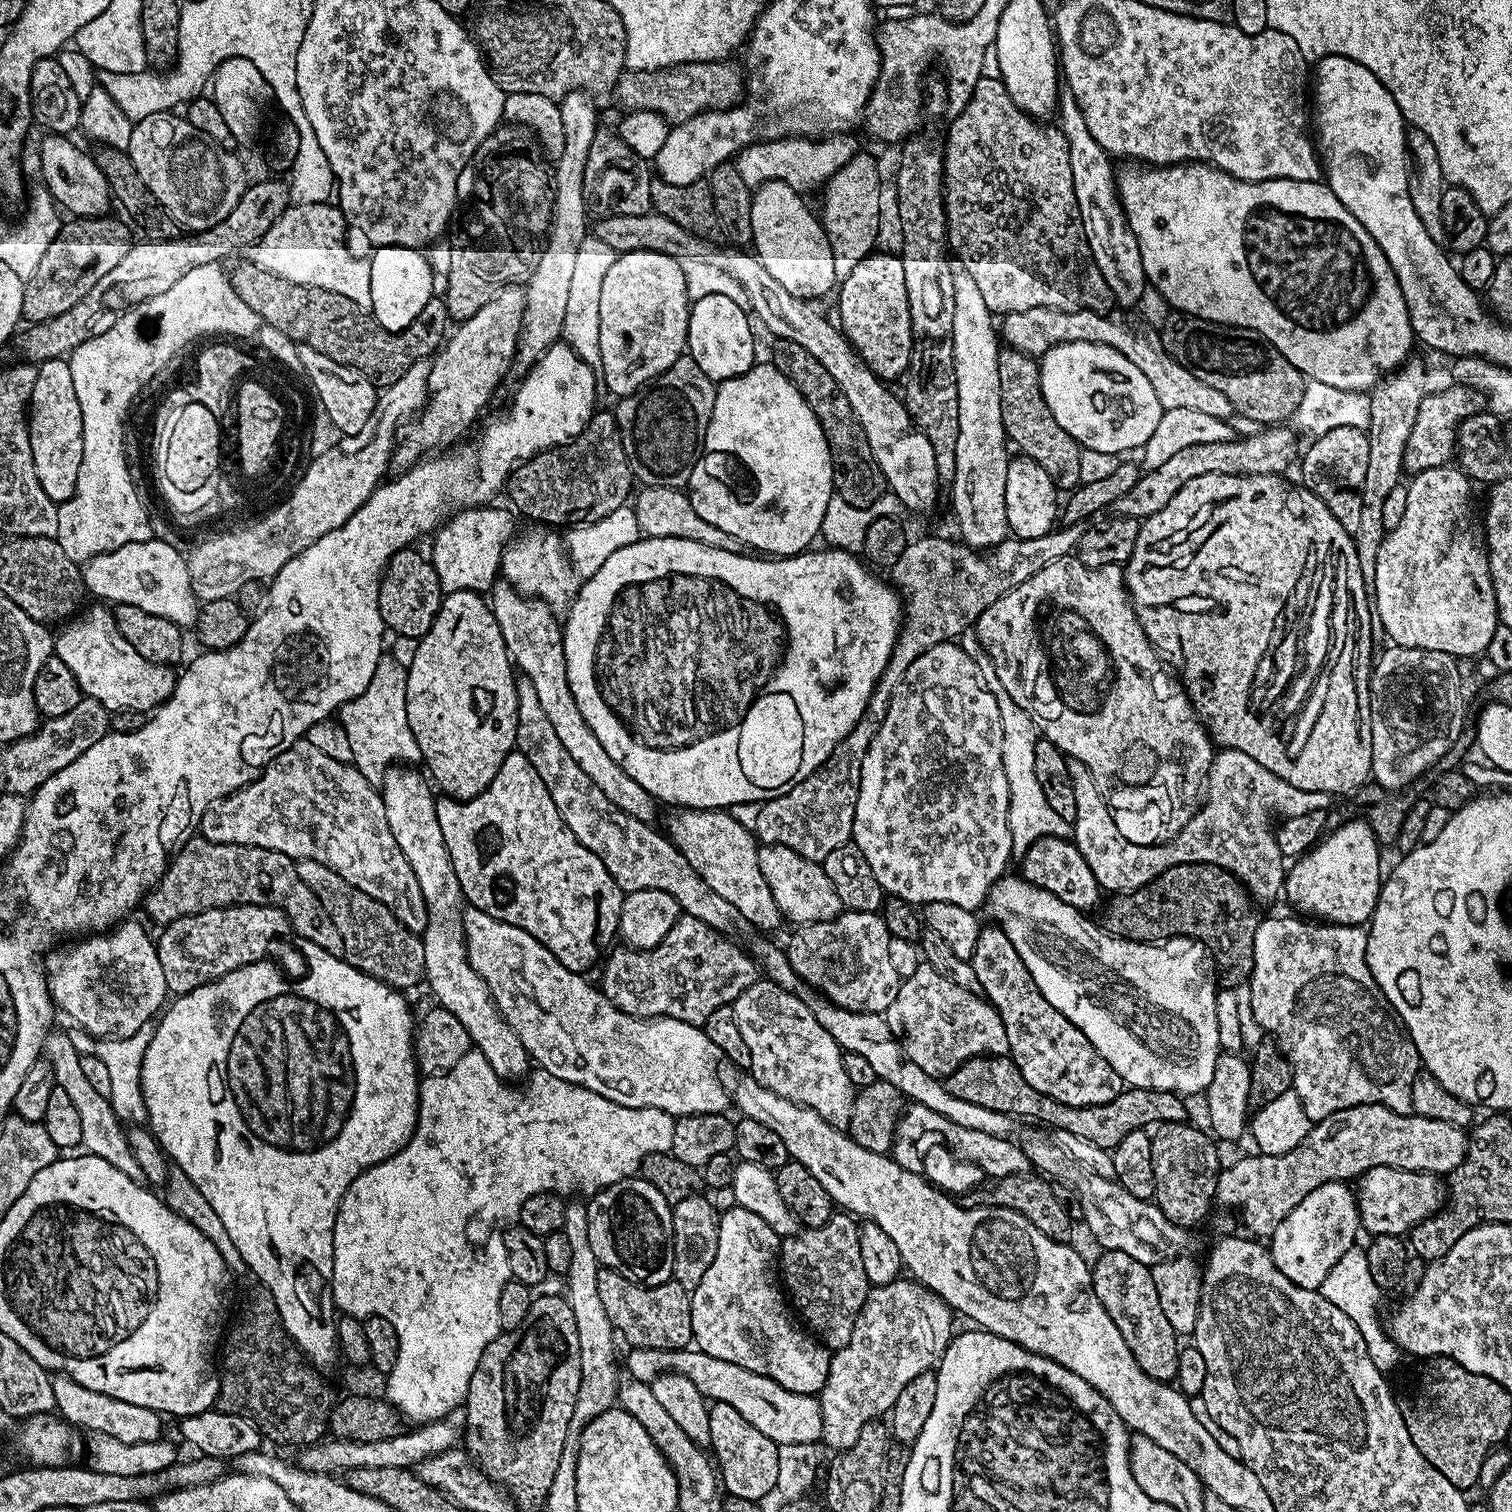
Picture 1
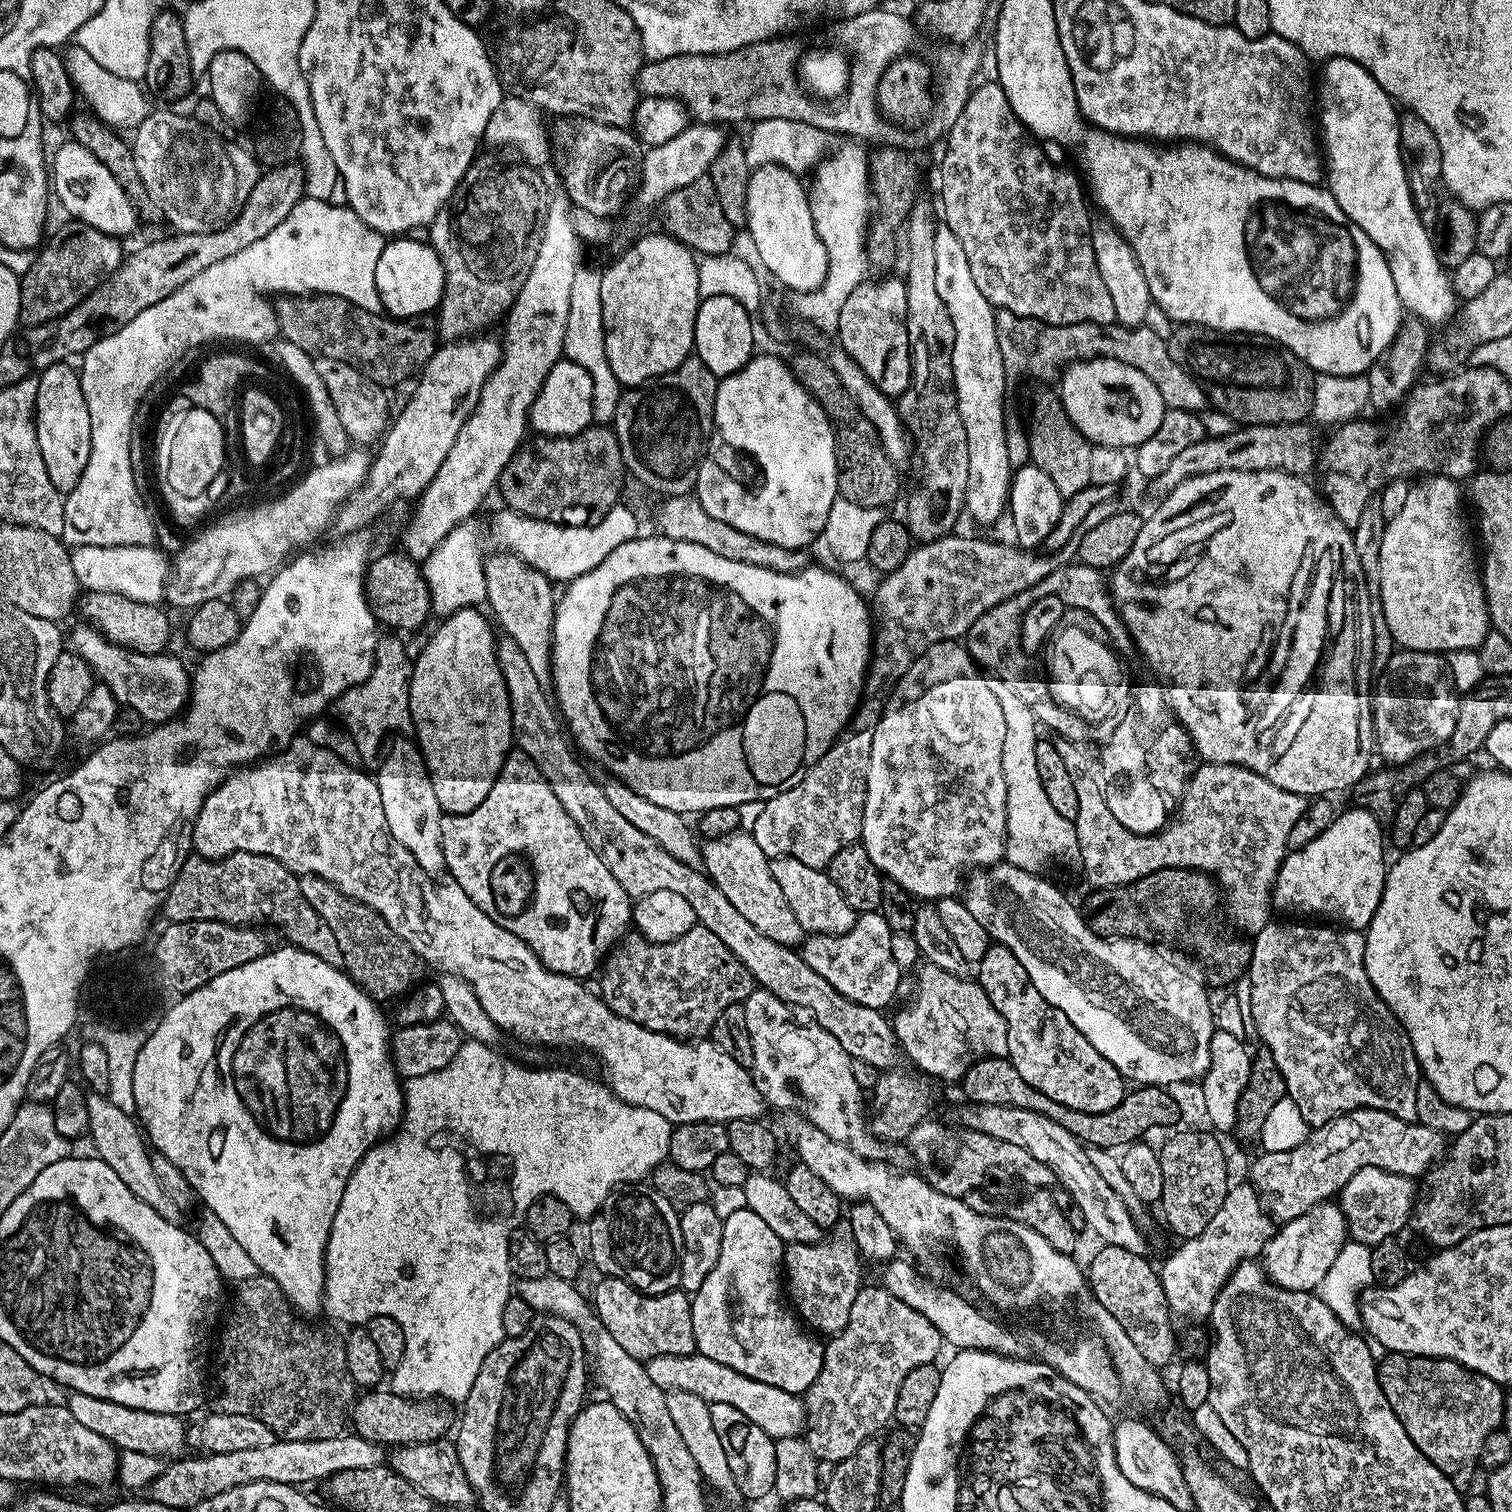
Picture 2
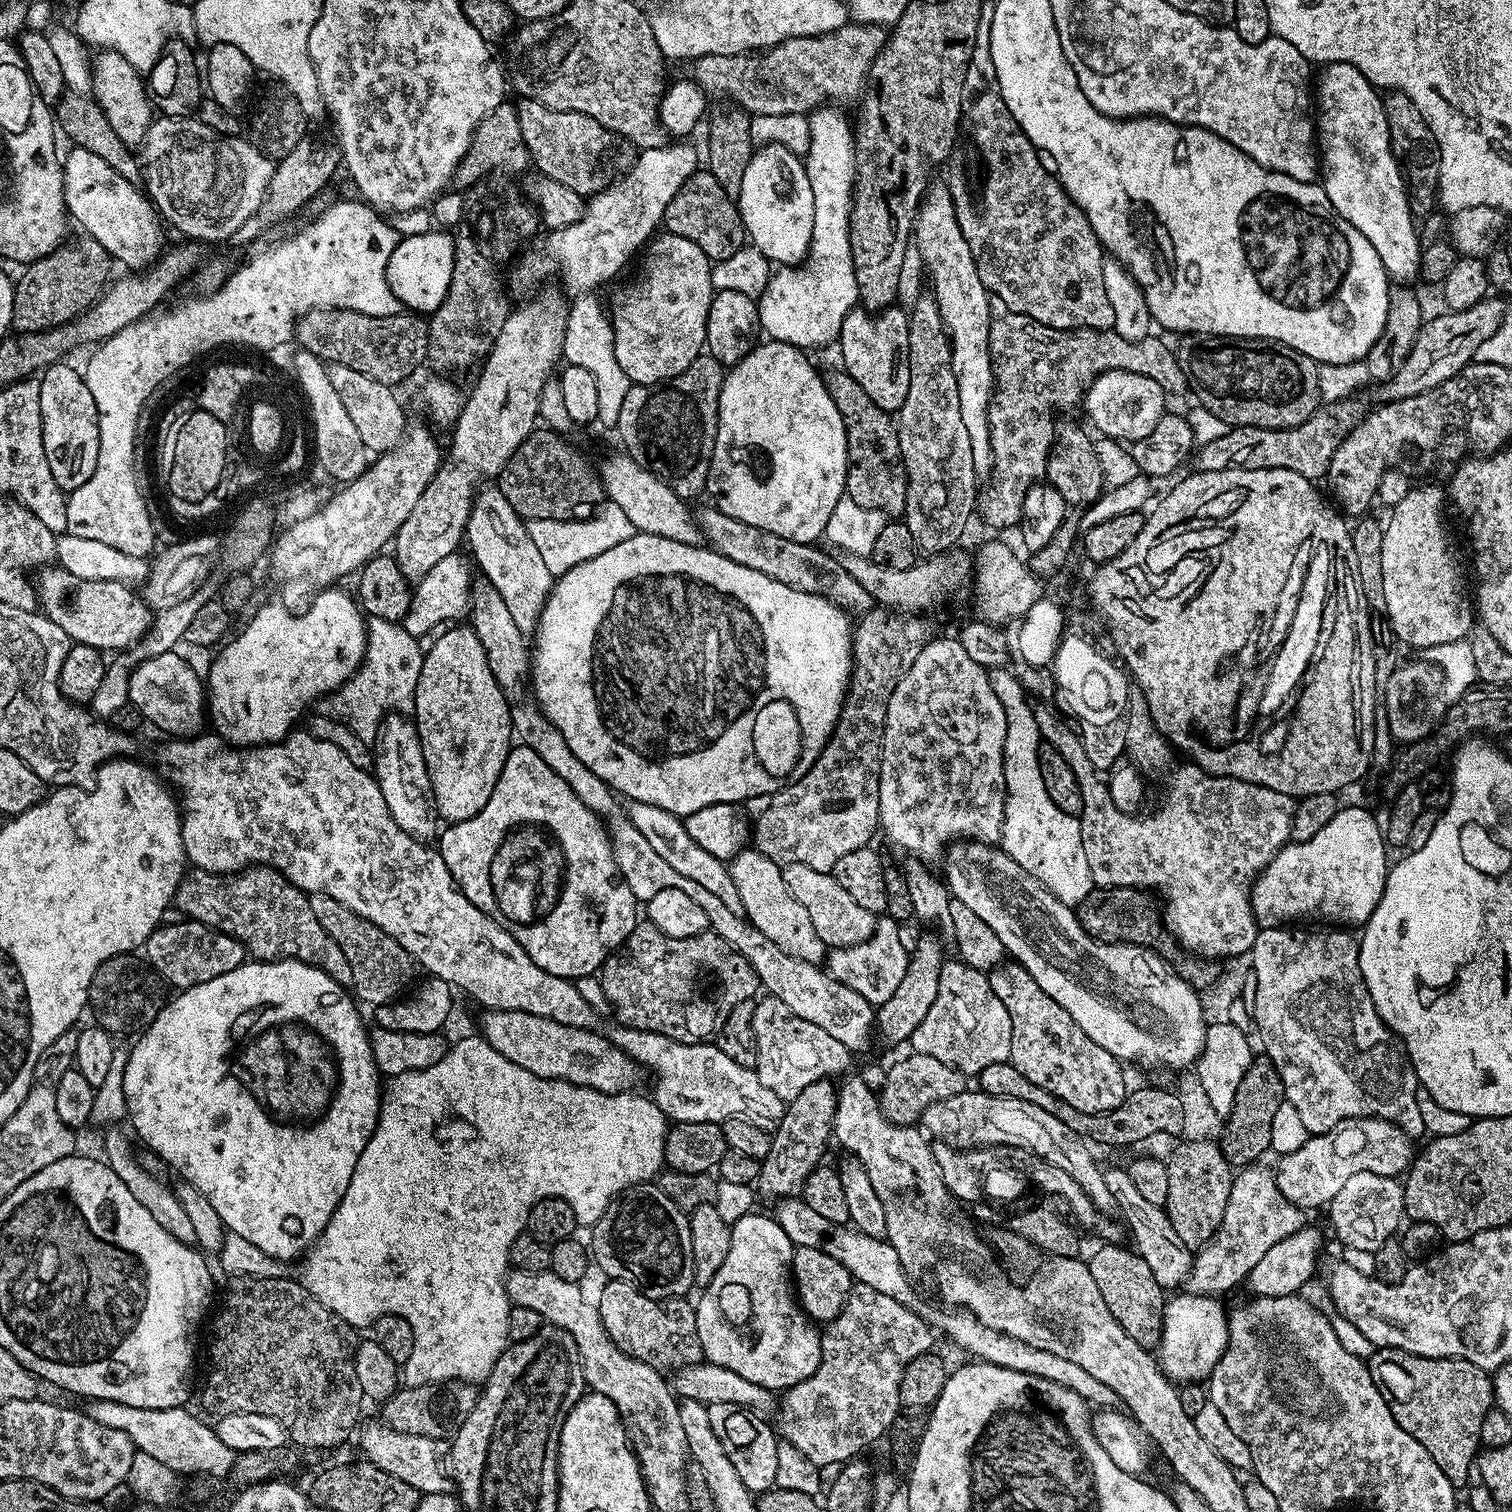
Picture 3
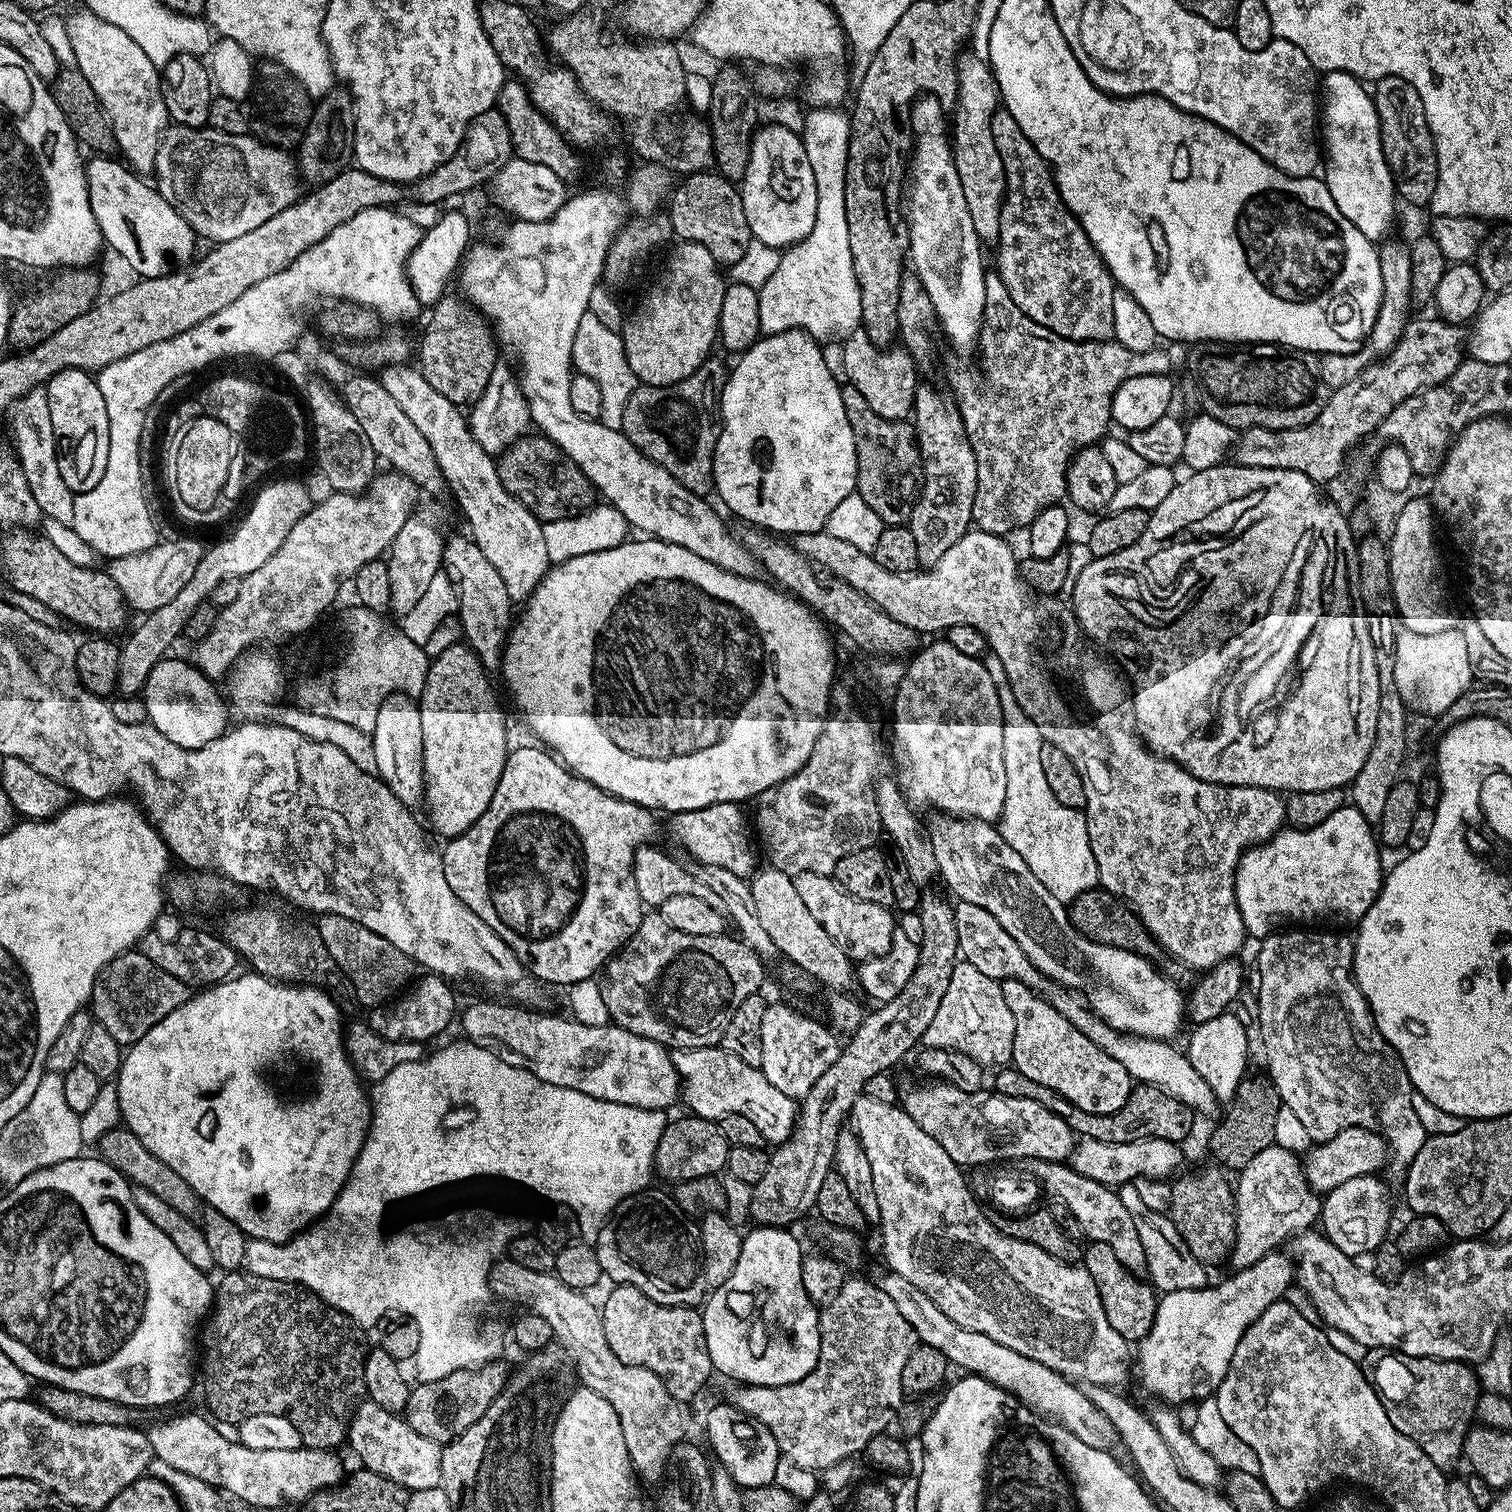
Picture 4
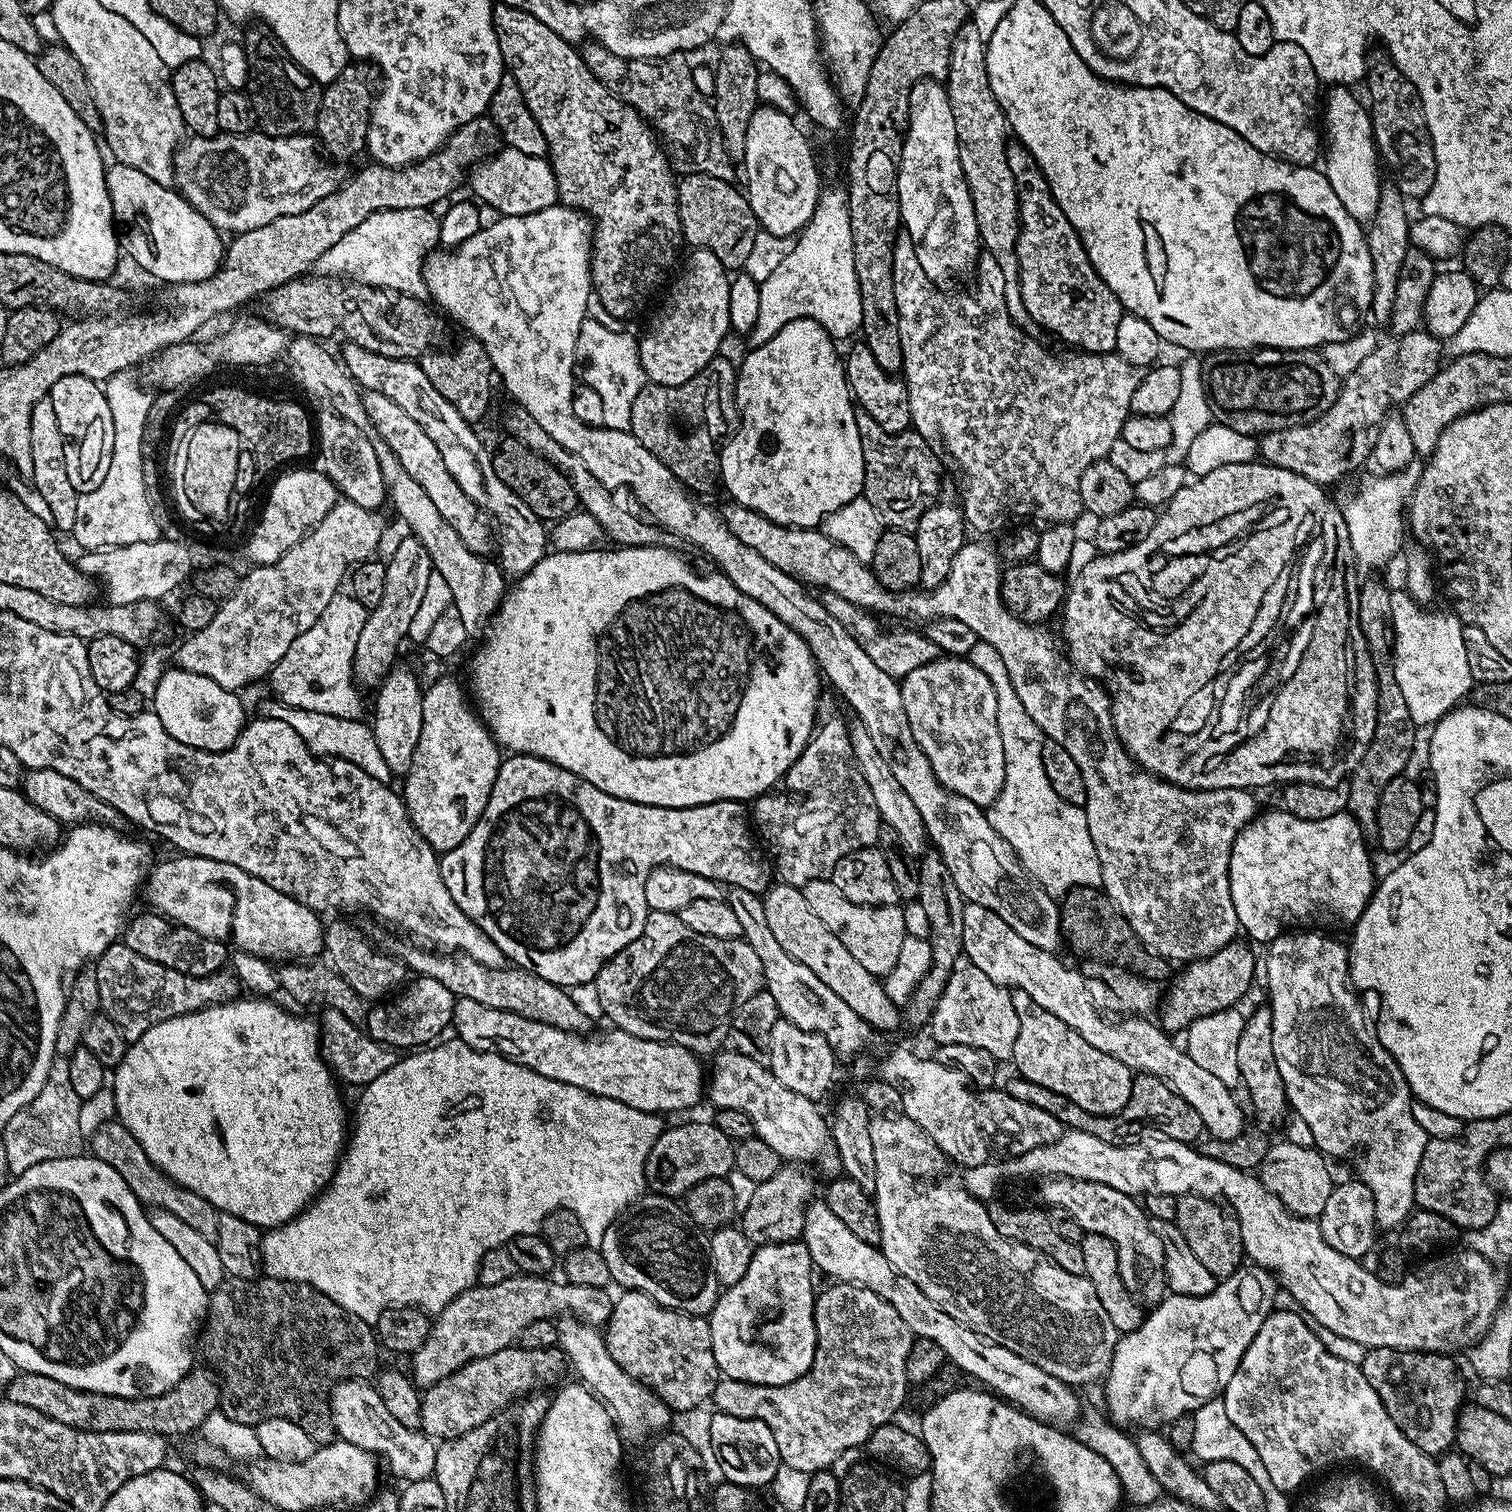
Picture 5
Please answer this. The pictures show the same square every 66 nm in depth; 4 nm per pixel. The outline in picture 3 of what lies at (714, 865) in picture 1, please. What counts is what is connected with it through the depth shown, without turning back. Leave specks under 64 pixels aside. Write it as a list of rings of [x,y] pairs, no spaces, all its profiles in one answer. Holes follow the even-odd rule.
[[[745,850],[731,860],[730,871],[742,898],[743,915],[773,944],[776,952],[785,952],[811,964],[820,964],[825,959],[826,946],[822,938],[818,938],[818,930],[814,930],[814,922],[810,922],[810,914],[806,914],[802,902],[790,894],[781,865],[761,852]]]

